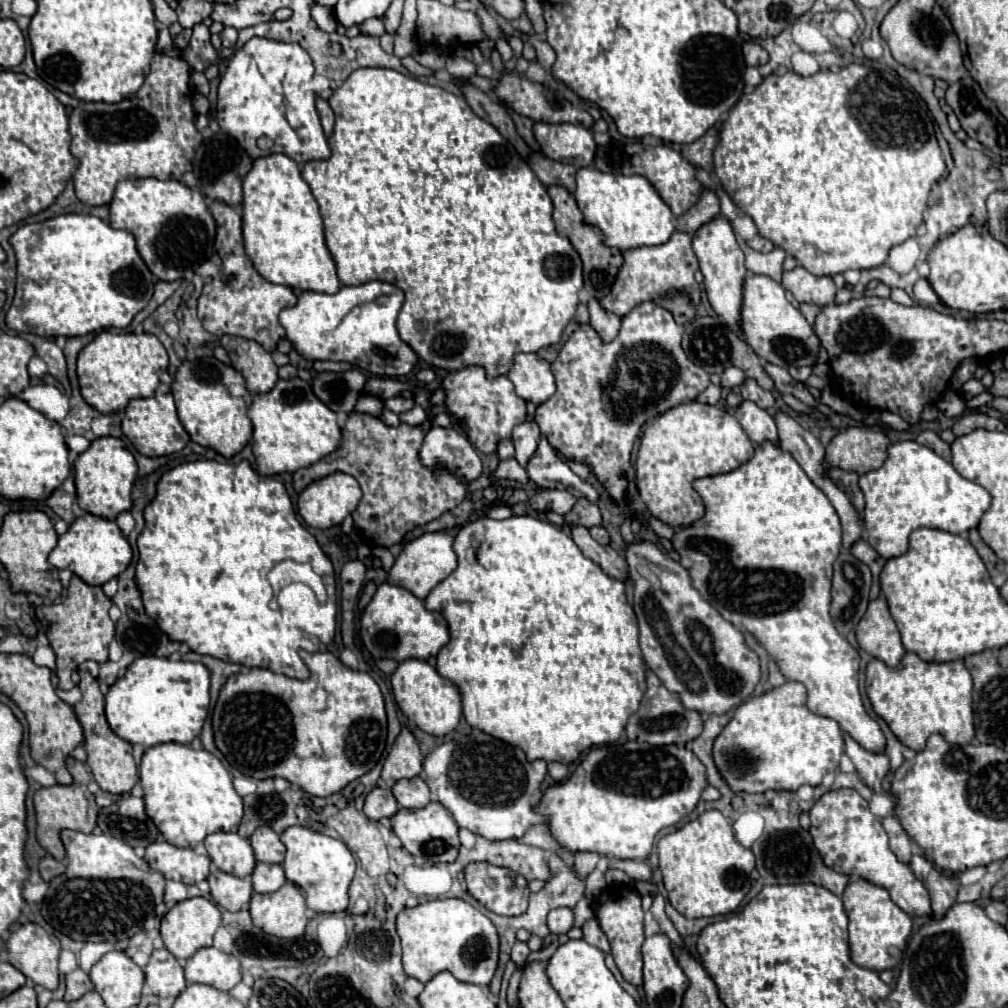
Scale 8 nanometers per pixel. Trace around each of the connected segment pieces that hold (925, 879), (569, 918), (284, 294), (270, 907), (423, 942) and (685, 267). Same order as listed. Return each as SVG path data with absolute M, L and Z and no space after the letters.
M914 854L912 860L910 860L910 868L914 870L916 878L930 890L930 896L932 896L932 912L934 912L934 918L940 920L944 918L944 914L950 910L950 906L954 904L954 896L956 896L956 890L960 886L958 878L946 878L942 876L934 866L932 862L928 862L924 856L920 854Z
M556 908L548 914L548 928L552 934L566 934L574 928L574 912L570 908Z
M214 202L210 206L212 216L218 224L218 236L214 248L218 250L222 258L220 274L206 284L200 298L198 298L198 318L202 320L206 332L222 336L222 334L236 334L248 340L256 340L260 346L264 346L266 352L274 352L278 348L278 342L286 338L284 330L278 326L278 314L286 306L292 308L298 302L298 296L292 288L266 282L256 268L252 266L252 260L248 258L244 250L244 238L242 238L242 214L238 208L226 206L222 202Z
M290 882L272 894L252 894L250 914L254 926L276 938L302 936L308 924L306 898Z
M460 898L430 900L414 908L404 908L396 920L402 940L404 972L420 982L428 982L442 970L450 970L458 980L488 986L498 966L498 932L494 924L472 904Z
M684 232L672 234L672 238L660 246L644 246L634 248L624 254L624 266L606 298L600 300L602 308L612 314L626 316L634 306L640 302L652 300L654 294L662 294L662 290L670 290L670 286L678 286L680 290L690 290L694 304L698 304L700 290L694 280L694 274L698 270L698 258L692 250L692 236Z

